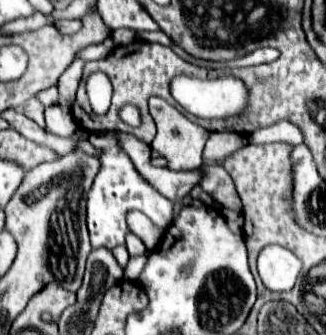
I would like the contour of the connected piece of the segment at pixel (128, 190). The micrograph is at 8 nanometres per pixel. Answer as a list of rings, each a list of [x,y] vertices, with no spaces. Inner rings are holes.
[[[90,133],[90,143],[94,147],[102,147],[104,153],[100,155],[100,171],[94,179],[94,185],[88,195],[88,231],[92,247],[108,247],[114,249],[116,245],[125,245],[128,225],[126,213],[128,211],[142,211],[150,221],[162,229],[166,229],[172,221],[172,203],[160,195],[130,163],[130,157],[118,147],[114,133]]]

